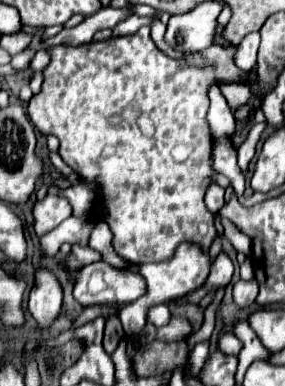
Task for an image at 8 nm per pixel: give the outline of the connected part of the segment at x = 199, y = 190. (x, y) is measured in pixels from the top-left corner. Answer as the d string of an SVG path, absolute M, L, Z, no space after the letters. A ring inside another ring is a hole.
M140 27L136 33L132 35L124 35L124 37L110 37L106 41L94 41L94 43L86 43L86 45L78 45L78 47L68 47L68 45L58 45L48 49L52 61L50 65L44 69L44 83L42 83L42 91L30 99L28 103L28 115L32 119L32 123L36 125L36 129L40 133L48 131L52 135L56 135L60 139L60 147L58 147L58 155L62 157L62 161L72 167L78 177L82 181L94 183L98 187L98 199L96 205L90 211L90 221L94 217L94 221L106 221L112 229L112 245L114 251L128 263L140 265L140 263L152 263L152 261L164 261L170 259L174 249L184 243L184 241L192 241L198 243L200 247L204 247L208 251L212 239L216 237L216 227L214 227L214 215L206 209L204 205L204 193L208 189L208 185L212 183L212 175L216 173L212 169L212 135L208 129L206 120L207 111L209 108L208 87L220 81L226 83L242 83L246 73L240 71L234 65L234 51L236 47L230 45L210 45L208 49L200 51L200 53L189 53L179 59L170 59L166 57L152 41L150 37L150 27Z

